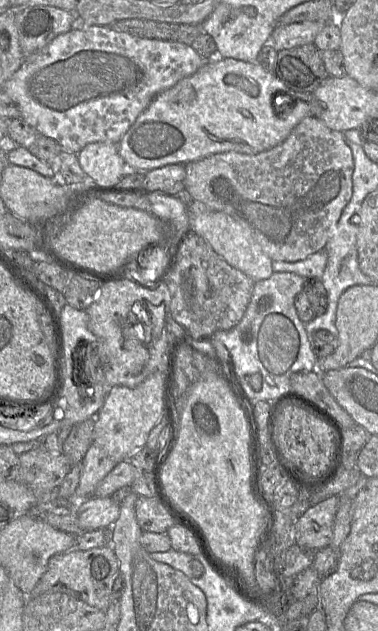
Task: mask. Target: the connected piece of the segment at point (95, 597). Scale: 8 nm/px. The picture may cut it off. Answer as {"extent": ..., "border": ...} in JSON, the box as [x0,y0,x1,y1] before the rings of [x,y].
{"extent":[26,544,119,611],"border":[[[111,544],[89,550],[71,549],[49,559],[46,571],[26,597],[61,592],[105,611],[112,602],[112,588],[119,575],[119,561]]]}

